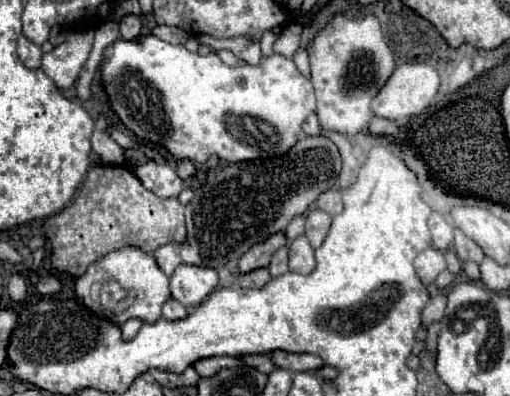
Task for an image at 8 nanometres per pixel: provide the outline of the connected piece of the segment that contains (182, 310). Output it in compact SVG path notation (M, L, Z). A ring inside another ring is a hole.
M168 299L168 301L164 303L162 315L164 315L164 319L168 319L168 321L178 321L178 319L184 319L184 317L188 315L188 309L186 309L182 303L178 303L176 299Z

